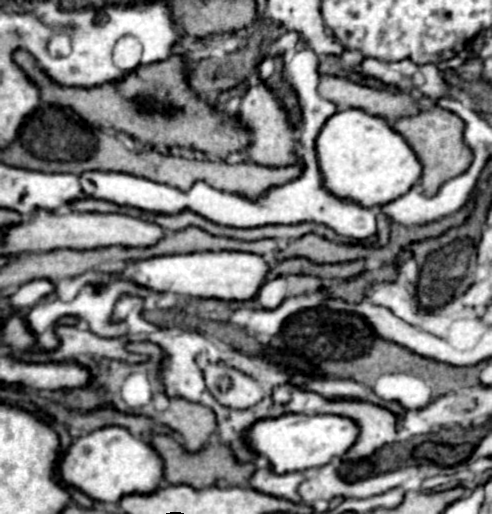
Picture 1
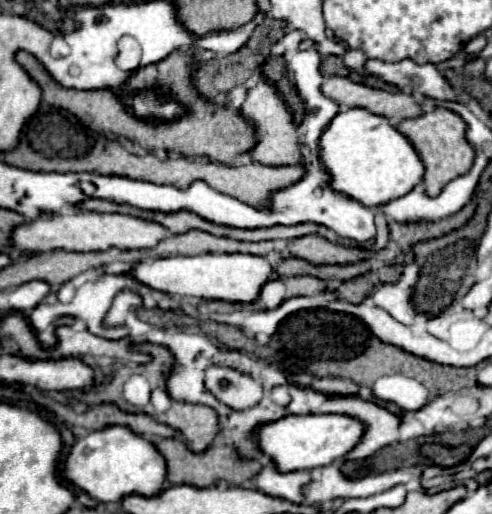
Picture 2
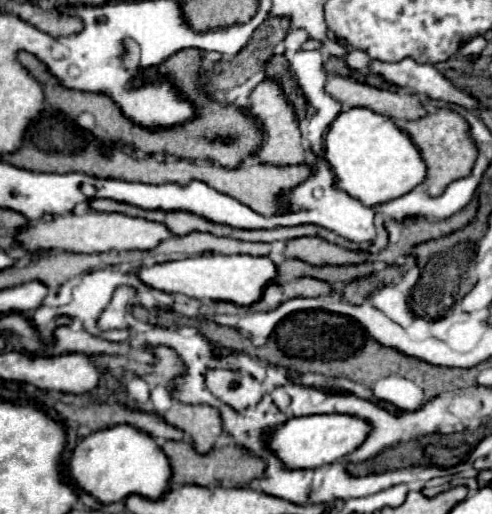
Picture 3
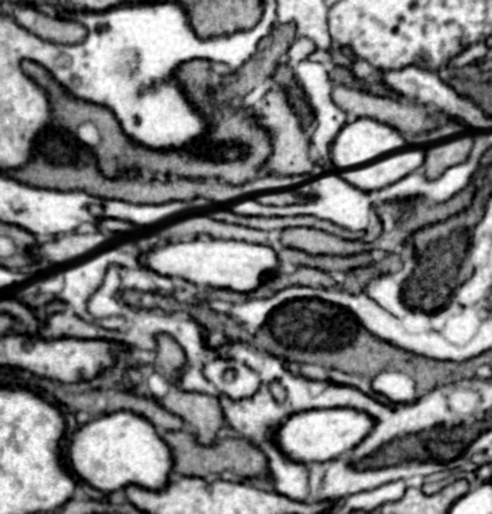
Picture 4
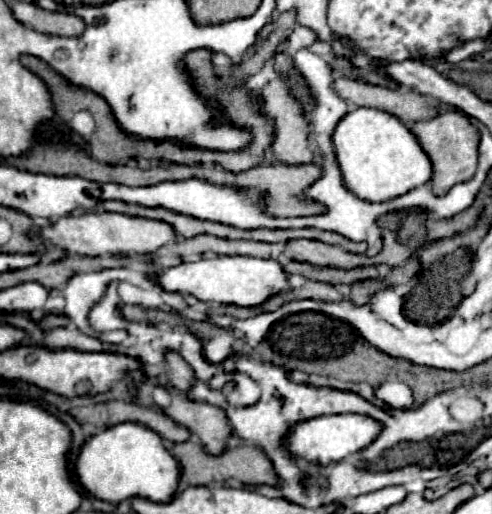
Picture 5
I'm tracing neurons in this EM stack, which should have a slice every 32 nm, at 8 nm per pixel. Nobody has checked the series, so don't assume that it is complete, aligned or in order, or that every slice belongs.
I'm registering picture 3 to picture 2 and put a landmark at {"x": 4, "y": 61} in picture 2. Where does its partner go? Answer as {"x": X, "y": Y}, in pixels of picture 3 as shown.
{"x": 4, "y": 61}

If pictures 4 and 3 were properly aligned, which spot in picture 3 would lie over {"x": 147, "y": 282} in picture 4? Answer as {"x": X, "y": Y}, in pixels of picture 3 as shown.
{"x": 152, "y": 298}

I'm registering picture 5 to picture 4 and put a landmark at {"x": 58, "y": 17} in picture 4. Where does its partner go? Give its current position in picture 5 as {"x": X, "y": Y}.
{"x": 56, "y": 11}

